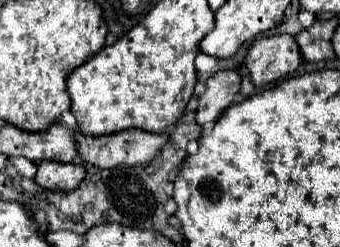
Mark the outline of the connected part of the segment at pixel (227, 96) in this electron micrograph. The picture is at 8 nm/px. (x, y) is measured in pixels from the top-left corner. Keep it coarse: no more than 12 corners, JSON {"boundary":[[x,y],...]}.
{"boundary":[[219,71],[199,97],[197,123],[215,123],[241,89],[237,71]]}

